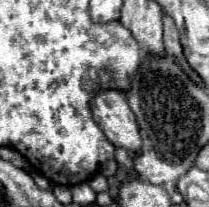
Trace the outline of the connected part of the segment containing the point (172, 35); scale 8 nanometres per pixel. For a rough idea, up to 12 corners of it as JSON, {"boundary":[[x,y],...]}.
{"boundary":[[163,16],[165,54],[183,60],[179,32],[169,16]]}

